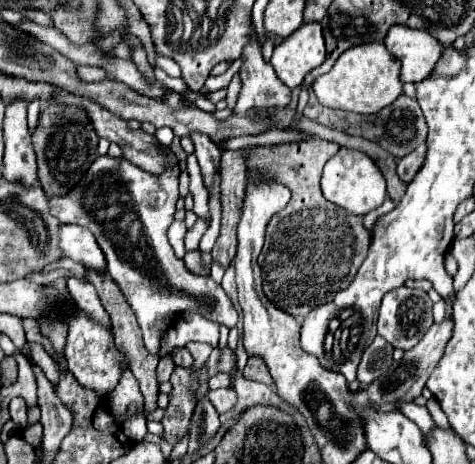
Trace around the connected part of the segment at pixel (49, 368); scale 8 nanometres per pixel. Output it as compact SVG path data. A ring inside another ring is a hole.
M29 343L30 346L30 360L41 367L43 375L51 381L53 387L57 387L59 383L59 369L56 369L54 360L38 343Z

